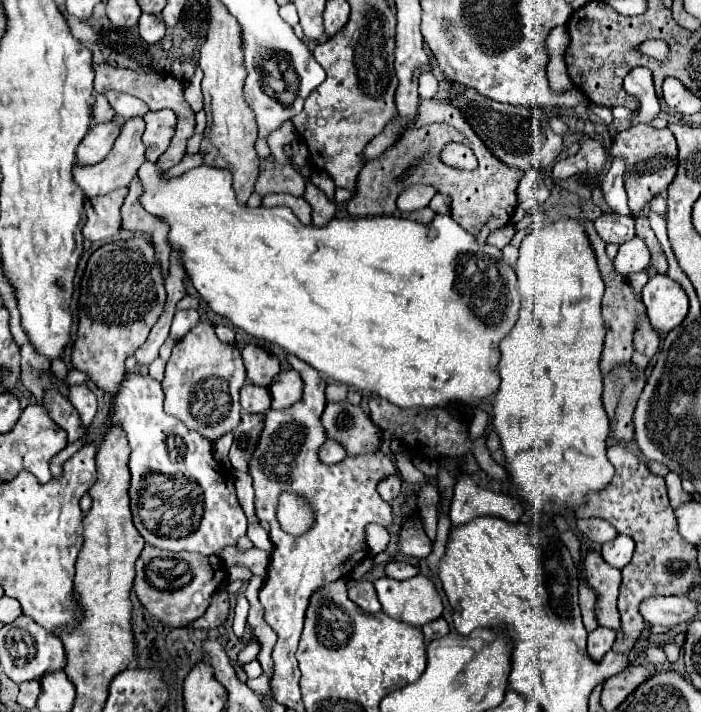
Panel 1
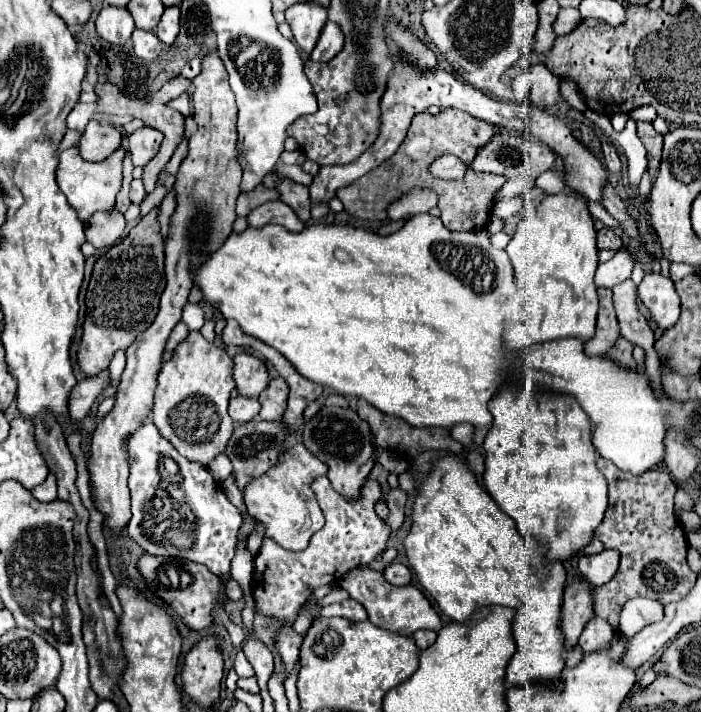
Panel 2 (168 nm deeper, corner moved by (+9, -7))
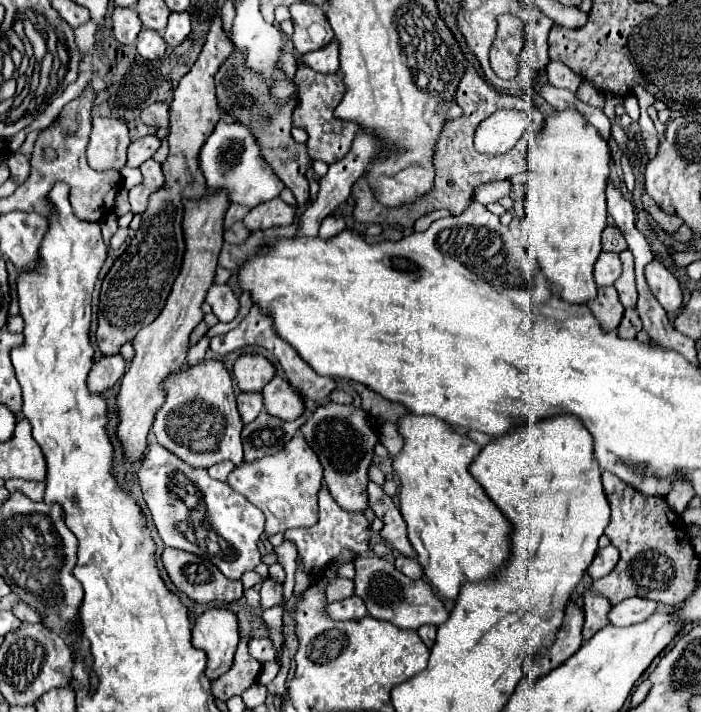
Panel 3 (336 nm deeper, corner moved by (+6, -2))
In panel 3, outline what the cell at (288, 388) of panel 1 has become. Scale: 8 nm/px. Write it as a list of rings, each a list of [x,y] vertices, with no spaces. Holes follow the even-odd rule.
[[[273,377],[265,389],[263,389],[263,403],[265,411],[273,417],[279,417],[283,421],[295,421],[305,413],[305,403],[295,389],[291,389],[291,383],[283,377]]]

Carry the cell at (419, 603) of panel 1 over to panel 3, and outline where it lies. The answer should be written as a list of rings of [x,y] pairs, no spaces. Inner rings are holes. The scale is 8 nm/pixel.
[[[357,557],[355,571],[355,595],[365,601],[371,617],[413,631],[417,631],[421,625],[441,625],[447,621],[449,613],[445,611],[441,599],[433,593],[431,585],[423,579],[413,581],[399,573],[391,557]]]

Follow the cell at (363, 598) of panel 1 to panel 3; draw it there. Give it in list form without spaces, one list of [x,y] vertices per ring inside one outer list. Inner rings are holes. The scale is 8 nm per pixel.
[[[353,595],[349,599],[343,599],[343,601],[337,601],[337,603],[329,603],[327,605],[327,613],[333,619],[339,619],[339,621],[361,619],[361,617],[367,615],[367,607],[365,607],[363,599],[359,599],[357,595]]]

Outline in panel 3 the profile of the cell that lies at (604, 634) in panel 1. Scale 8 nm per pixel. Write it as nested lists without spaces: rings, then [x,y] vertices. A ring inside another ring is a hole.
[[[585,591],[583,593],[583,613],[585,613],[585,625],[583,625],[583,639],[591,639],[601,627],[609,625],[607,613],[611,609],[611,603],[595,593],[595,591]]]

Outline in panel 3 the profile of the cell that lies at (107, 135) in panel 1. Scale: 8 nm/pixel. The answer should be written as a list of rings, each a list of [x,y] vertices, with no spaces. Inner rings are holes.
[[[93,119],[91,141],[87,145],[87,163],[97,171],[121,171],[125,167],[125,153],[129,147],[127,125],[117,119]]]

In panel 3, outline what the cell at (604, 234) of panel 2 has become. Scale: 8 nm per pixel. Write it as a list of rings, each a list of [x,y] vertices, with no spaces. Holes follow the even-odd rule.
[[[605,227],[603,231],[603,251],[613,251],[613,253],[621,253],[627,249],[627,243],[623,239],[623,233],[619,233],[617,227]]]

